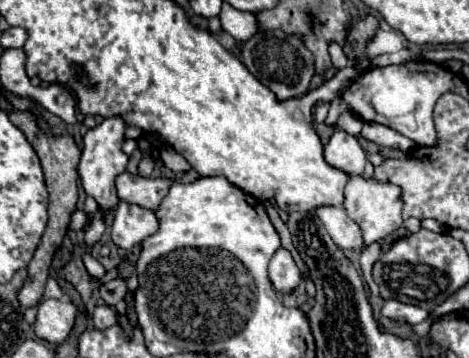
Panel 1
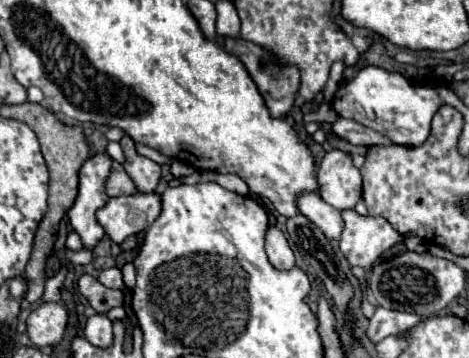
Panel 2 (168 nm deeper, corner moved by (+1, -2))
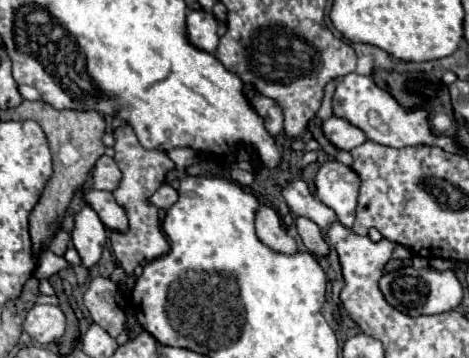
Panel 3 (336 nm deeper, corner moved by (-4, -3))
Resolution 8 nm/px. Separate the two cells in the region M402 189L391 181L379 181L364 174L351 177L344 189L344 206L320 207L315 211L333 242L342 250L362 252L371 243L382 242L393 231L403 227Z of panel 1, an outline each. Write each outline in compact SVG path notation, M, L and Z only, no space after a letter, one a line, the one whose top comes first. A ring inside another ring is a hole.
M364 174L351 177L344 189L344 209L352 221L355 221L363 233L364 243L382 242L393 231L403 227L404 217L402 189L391 181L379 181Z
M344 206L320 207L315 211L333 242L342 250L362 252L368 245L364 243L361 227L347 215Z

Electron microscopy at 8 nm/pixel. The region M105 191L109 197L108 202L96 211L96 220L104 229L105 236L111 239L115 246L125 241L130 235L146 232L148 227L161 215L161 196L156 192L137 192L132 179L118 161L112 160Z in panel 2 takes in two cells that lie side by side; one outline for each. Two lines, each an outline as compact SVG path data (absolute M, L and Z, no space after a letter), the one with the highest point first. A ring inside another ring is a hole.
M112 160L105 191L109 198L137 193L136 186L118 161Z
M137 192L133 195L120 195L119 197L108 198L108 202L96 211L96 220L105 231L113 244L125 241L130 235L146 232L148 227L161 215L162 198L156 192Z

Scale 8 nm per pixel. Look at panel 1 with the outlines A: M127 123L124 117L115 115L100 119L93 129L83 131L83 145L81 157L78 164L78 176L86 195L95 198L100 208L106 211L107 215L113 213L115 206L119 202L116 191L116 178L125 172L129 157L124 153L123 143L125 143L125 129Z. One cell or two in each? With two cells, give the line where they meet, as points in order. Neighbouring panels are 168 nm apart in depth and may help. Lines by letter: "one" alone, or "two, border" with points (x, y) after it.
A: one

